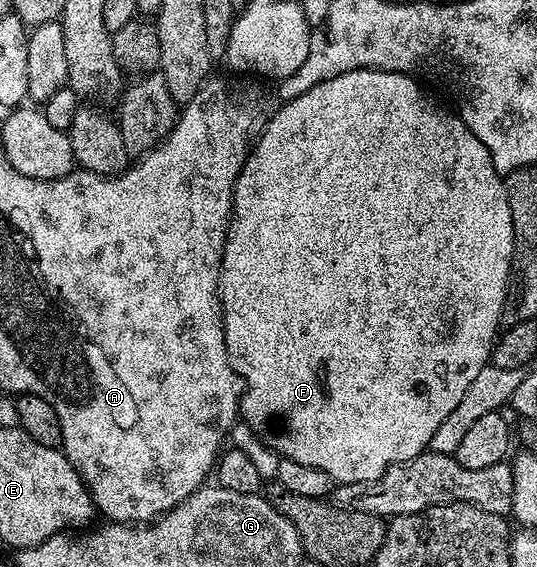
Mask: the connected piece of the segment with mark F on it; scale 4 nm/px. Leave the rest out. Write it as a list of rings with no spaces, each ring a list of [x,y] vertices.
[[[356,70],[343,72],[343,76],[335,76],[331,80],[323,80],[323,84],[315,84],[303,96],[295,96],[295,100],[281,102],[277,111],[265,125],[265,131],[258,138],[256,146],[249,153],[249,159],[243,164],[236,182],[233,184],[233,217],[229,219],[229,231],[225,234],[225,251],[221,257],[221,312],[225,316],[225,343],[227,356],[243,383],[240,413],[252,431],[267,447],[275,449],[279,455],[291,460],[299,460],[299,464],[307,464],[311,468],[323,468],[332,476],[334,483],[358,482],[359,480],[375,480],[375,476],[383,476],[389,466],[411,460],[415,456],[429,450],[431,436],[439,424],[459,405],[463,394],[467,392],[472,380],[479,370],[490,365],[493,353],[493,343],[499,337],[499,327],[502,325],[501,313],[505,307],[505,296],[509,289],[509,280],[513,268],[513,225],[511,224],[511,208],[507,204],[507,192],[502,175],[497,173],[493,166],[487,148],[463,124],[463,120],[456,113],[448,109],[440,110],[427,95],[421,91],[422,83],[407,74],[396,74],[386,70]]]

